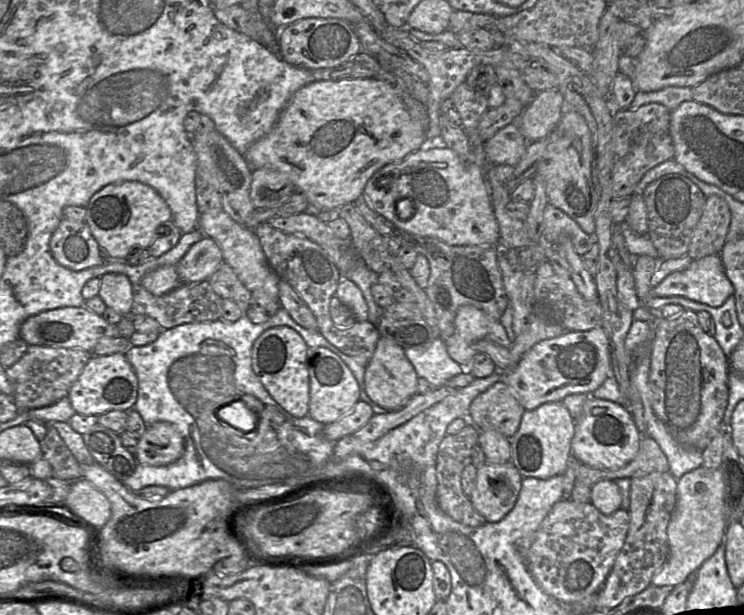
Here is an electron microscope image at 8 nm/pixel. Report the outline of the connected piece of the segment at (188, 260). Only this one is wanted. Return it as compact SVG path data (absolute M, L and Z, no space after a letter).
M203 237L193 244L176 264L181 284L207 280L224 262L220 246L211 238Z

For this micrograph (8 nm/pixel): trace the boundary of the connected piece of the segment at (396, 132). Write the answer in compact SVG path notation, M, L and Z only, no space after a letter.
M375 78L320 80L293 94L273 128L252 143L244 157L252 171L270 168L285 173L310 204L330 211L354 203L376 171L415 152L425 139L424 128L411 118L401 97L388 83Z

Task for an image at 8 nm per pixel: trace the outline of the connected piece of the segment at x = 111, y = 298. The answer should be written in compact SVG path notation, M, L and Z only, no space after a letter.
M107 273L100 277L98 296L108 308L122 316L129 316L133 304L132 283L121 273Z

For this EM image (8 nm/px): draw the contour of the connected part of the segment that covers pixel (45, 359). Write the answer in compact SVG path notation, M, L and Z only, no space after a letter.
M29 345L20 360L5 369L13 385L13 399L19 412L49 406L68 396L91 356L91 352L81 348Z

